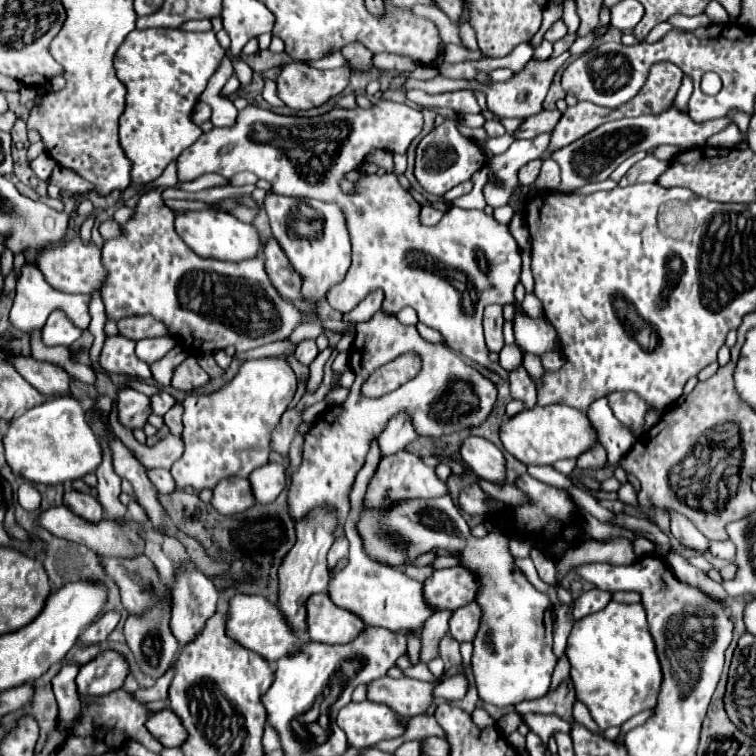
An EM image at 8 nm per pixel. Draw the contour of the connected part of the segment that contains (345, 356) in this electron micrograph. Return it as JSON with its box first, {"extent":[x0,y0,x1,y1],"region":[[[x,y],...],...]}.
{"extent":[332,352,349,375],"region":[[[338,352],[333,361],[332,369],[339,375],[342,375],[347,369],[349,369],[349,353]]]}

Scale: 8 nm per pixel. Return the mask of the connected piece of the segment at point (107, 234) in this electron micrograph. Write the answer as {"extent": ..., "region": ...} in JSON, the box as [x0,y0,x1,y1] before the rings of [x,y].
{"extent":[99,219,121,241],"region":[[[113,219],[103,222],[99,231],[105,241],[117,238],[121,234],[120,225]]]}

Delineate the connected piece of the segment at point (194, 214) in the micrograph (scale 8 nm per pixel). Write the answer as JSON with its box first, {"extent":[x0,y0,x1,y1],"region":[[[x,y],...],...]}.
{"extent":[175,211,265,261],"region":[[[187,211],[183,215],[175,217],[175,231],[181,235],[181,239],[197,253],[213,259],[225,259],[225,261],[241,261],[241,259],[253,259],[253,255],[261,253],[261,247],[265,241],[259,237],[259,231],[251,223],[241,223],[235,217],[231,217],[225,211]]]}

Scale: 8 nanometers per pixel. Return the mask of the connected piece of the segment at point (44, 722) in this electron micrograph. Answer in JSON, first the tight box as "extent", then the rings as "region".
{"extent":[23,663,61,751],"region":[[[61,663],[53,665],[45,675],[41,675],[41,679],[35,681],[35,697],[29,705],[23,707],[23,711],[39,723],[39,729],[41,729],[41,733],[39,733],[39,751],[43,749],[47,735],[57,729],[59,707],[57,707],[53,689],[51,689],[51,679],[59,673],[59,669],[61,669]]]}

